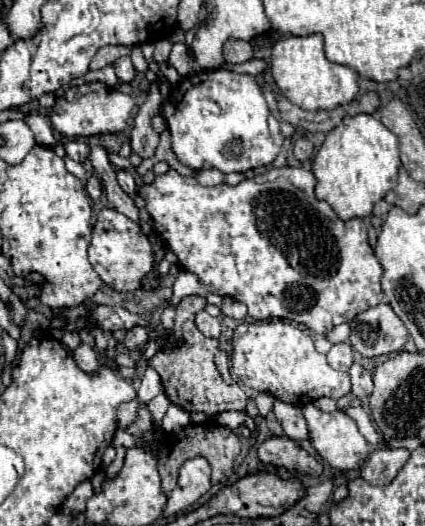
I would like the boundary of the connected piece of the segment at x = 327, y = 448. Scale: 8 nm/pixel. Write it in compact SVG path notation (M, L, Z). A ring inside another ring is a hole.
M312 403L304 405L304 417L308 423L308 431L310 431L310 445L316 449L316 453L322 457L322 461L326 461L328 465L342 469L342 471L350 471L350 469L358 469L366 457L368 457L368 443L366 439L360 435L356 423L346 417L340 409L332 411L332 413L324 413L320 409L316 409Z

